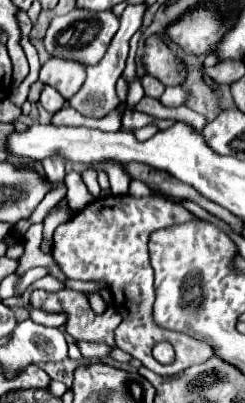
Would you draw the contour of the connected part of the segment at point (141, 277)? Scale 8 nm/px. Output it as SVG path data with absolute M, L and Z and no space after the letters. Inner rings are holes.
M107 194L107 196L101 196L97 200L93 200L89 206L85 206L83 210L79 210L71 220L67 220L65 224L57 226L55 228L55 262L61 266L63 274L67 278L79 278L79 280L105 280L113 292L113 306L121 312L123 316L123 322L117 326L115 330L115 342L117 346L135 356L137 360L143 362L145 368L161 374L161 376L173 376L193 364L203 364L205 360L209 360L215 350L211 348L211 344L203 342L203 340L197 340L189 334L173 332L173 330L167 330L163 326L158 326L153 320L153 283L154 283L154 270L149 264L149 254L147 254L147 236L153 232L153 230L159 230L159 228L167 228L167 226L173 226L173 224L181 224L181 222L187 222L191 220L191 212L187 212L183 206L179 204L173 204L165 198L135 198L135 196L113 196L113 194ZM157 342L169 342L173 348L175 348L175 362L171 364L159 364L153 356L151 356L151 350Z

